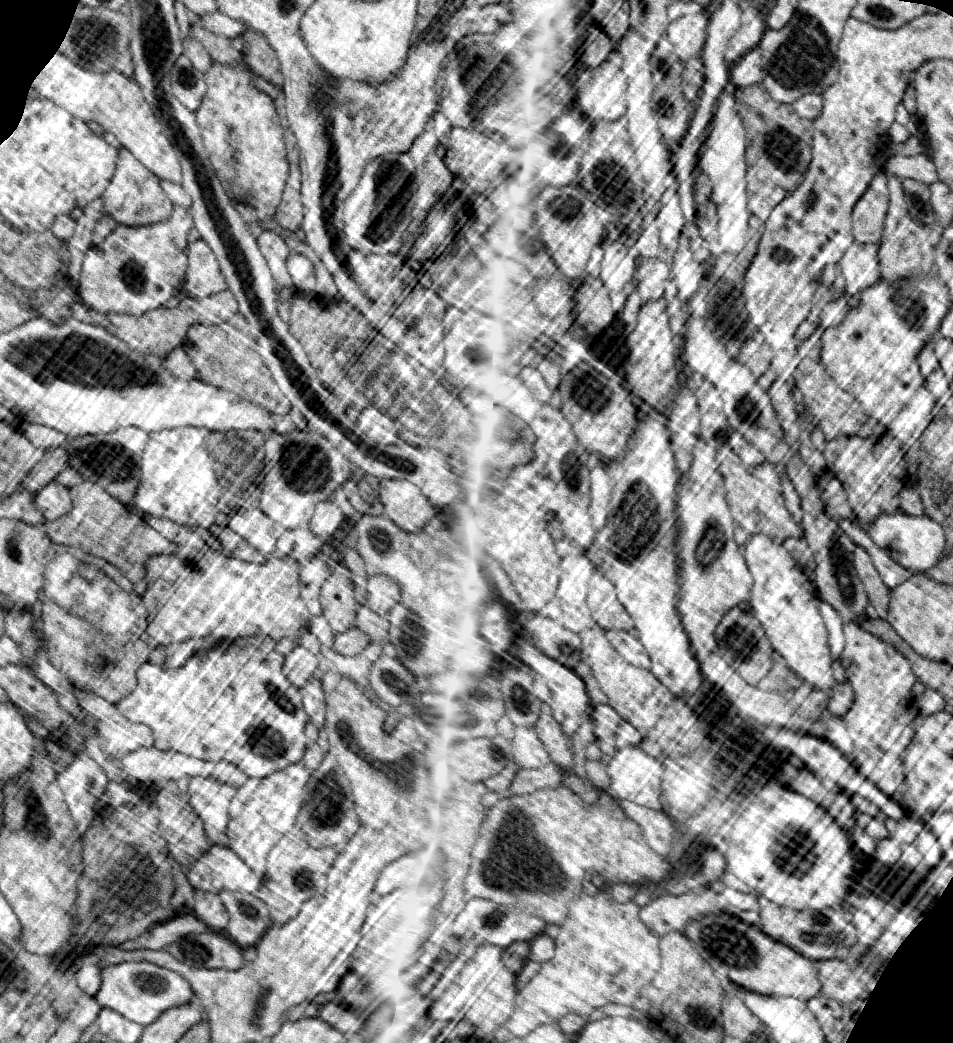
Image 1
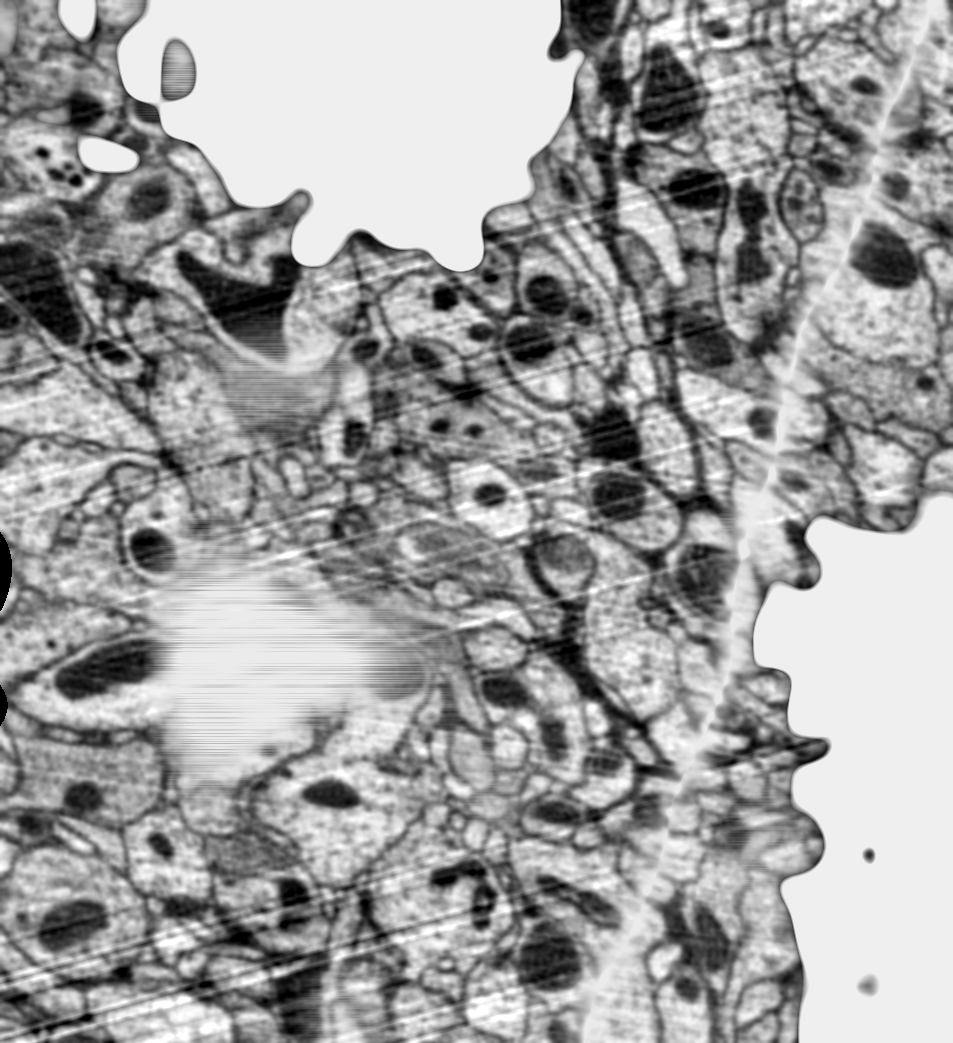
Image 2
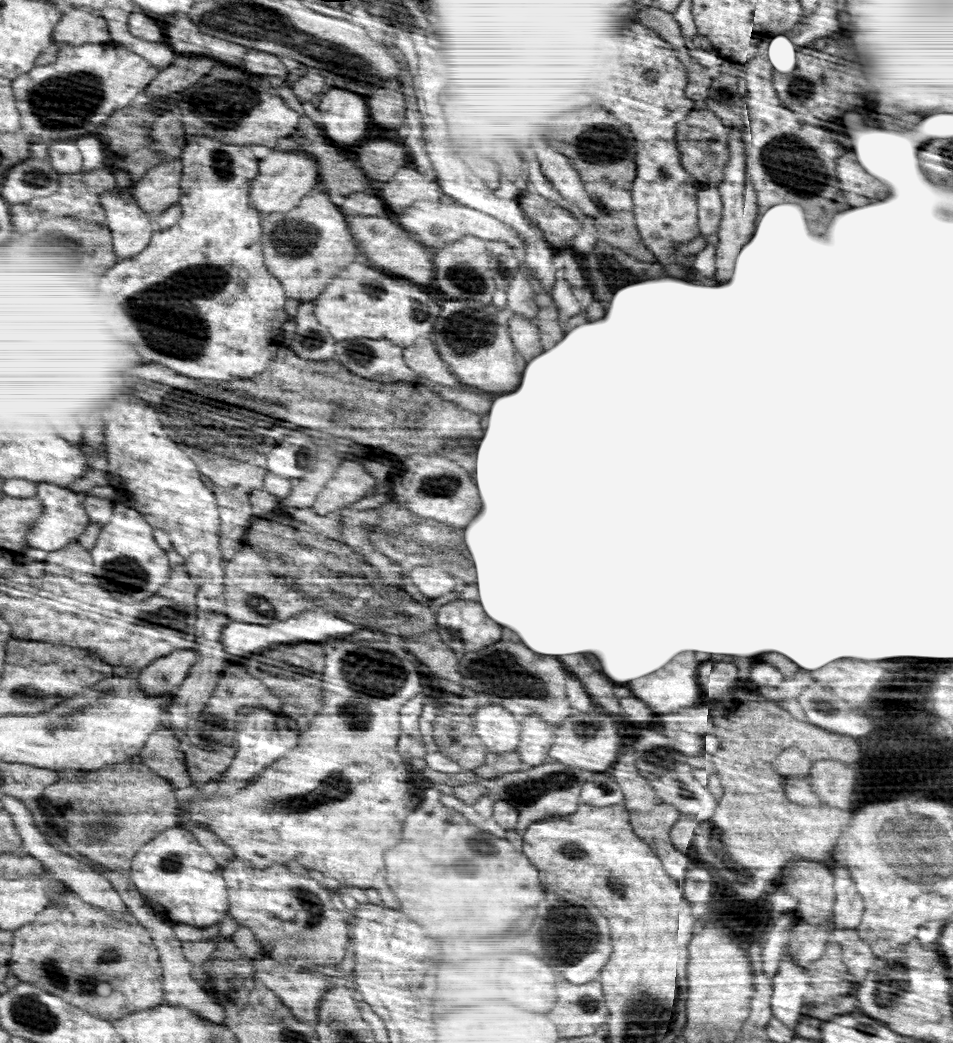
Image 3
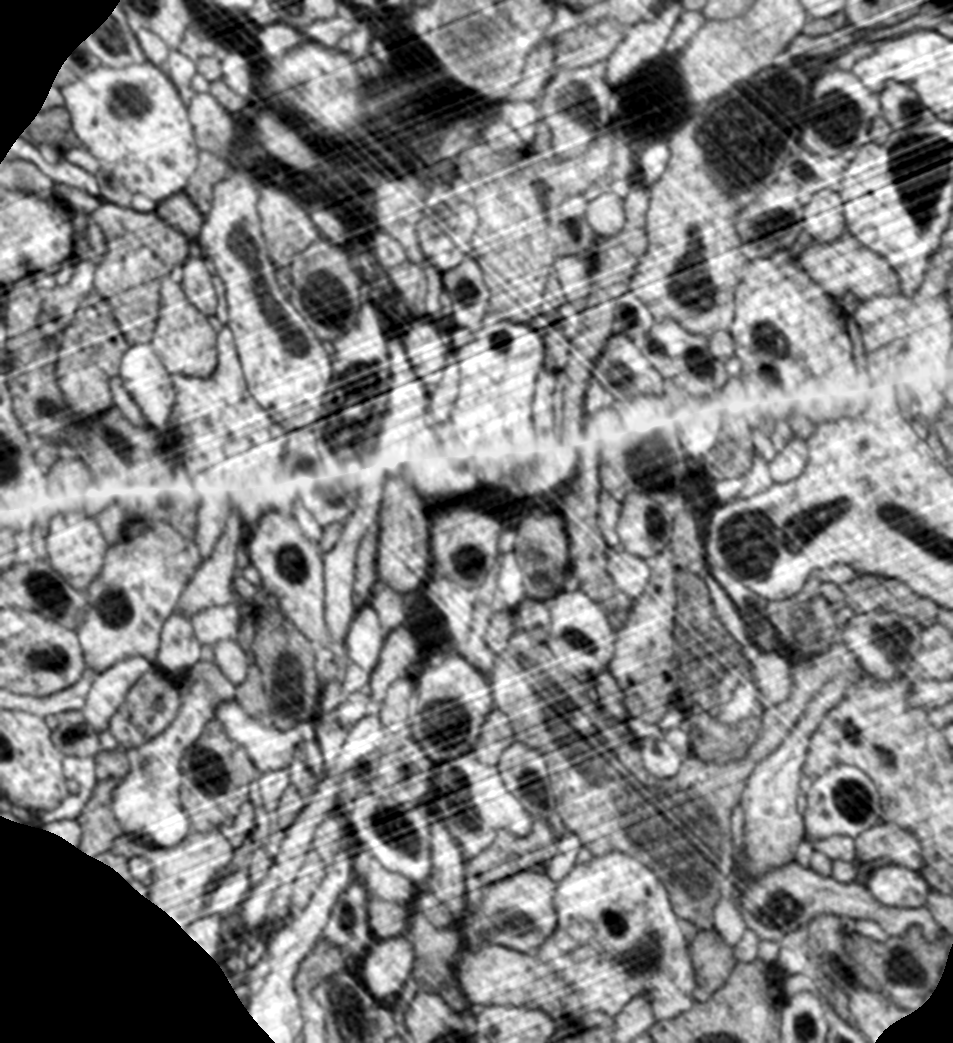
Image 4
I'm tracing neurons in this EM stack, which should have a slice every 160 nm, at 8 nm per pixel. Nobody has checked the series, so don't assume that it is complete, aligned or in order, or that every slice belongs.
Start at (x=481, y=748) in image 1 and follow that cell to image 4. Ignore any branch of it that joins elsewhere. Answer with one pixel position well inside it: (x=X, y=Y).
(x=604, y=213)

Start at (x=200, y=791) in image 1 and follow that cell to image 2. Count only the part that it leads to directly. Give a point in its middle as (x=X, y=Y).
(x=453, y=984)

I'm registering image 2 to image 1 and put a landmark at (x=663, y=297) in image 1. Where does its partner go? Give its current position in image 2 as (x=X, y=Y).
(x=651, y=373)

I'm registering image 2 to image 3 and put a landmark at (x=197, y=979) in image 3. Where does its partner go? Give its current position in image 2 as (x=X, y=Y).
(x=169, y=955)

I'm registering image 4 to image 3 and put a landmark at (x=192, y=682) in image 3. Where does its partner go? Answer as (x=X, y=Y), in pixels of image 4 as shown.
(x=880, y=672)

